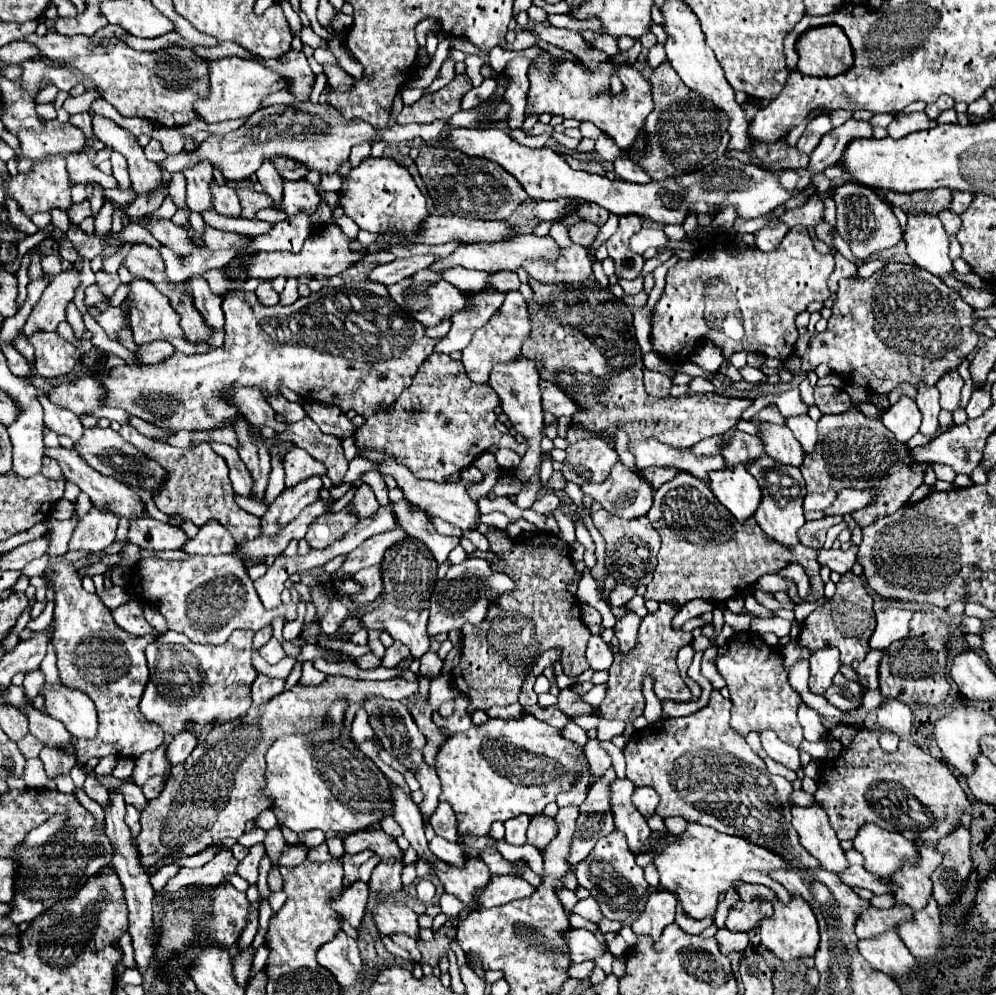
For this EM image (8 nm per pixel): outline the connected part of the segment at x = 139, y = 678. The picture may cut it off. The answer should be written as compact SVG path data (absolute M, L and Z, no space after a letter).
M58 561L50 565L50 573L42 575L48 585L56 591L54 599L54 651L58 657L58 673L60 681L68 683L72 687L82 689L84 693L94 699L96 711L98 711L98 735L96 739L72 739L76 747L76 757L78 761L86 763L90 757L106 757L106 755L116 755L116 757L138 757L146 751L154 751L162 741L164 733L156 723L146 723L144 715L138 711L138 703L142 699L142 691L148 681L148 667L146 667L146 657L144 649L148 643L152 643L156 637L154 635L130 635L122 631L114 619L110 609L100 601L96 593L86 593L82 589L80 577L76 567L70 561Z

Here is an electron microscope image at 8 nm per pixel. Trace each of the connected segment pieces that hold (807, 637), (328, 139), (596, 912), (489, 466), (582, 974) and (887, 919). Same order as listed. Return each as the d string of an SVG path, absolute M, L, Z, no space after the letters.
M852 571L844 573L836 583L834 597L804 619L800 629L800 645L808 647L810 651L824 649L824 647L838 647L840 661L844 665L852 665L852 661L864 659L866 653L870 651L868 639L874 633L874 625L876 625L872 603L874 601L864 589L860 577L856 577Z
M312 101L304 103L290 103L290 105L272 105L266 109L256 111L254 115L248 117L248 121L232 133L226 135L212 135L206 141L200 143L198 151L194 155L180 153L180 155L170 155L162 167L168 169L170 173L184 171L186 167L194 165L198 159L210 159L212 165L220 167L224 177L228 181L242 181L248 179L250 173L256 173L258 167L262 165L262 157L274 157L274 155L286 155L302 161L308 169L318 171L318 173L336 173L338 167L348 161L350 149L358 143L372 143L372 141L386 141L390 145L402 145L412 141L414 137L426 139L430 145L438 145L436 139L444 127L444 121L434 121L430 125L396 125L392 129L382 129L376 131L368 123L356 119L356 121L346 121L334 107L330 105L320 105Z
M588 897L588 899L582 899L578 901L572 909L564 909L566 915L582 915L584 919L592 921L592 923L598 923L602 919L602 913L600 913L600 907L598 907L598 901L594 897Z
M482 453L482 455L474 461L474 467L478 467L482 473L488 473L488 471L496 471L496 469L500 469L500 465L496 463L496 459L494 459L492 453Z
M586 961L586 963L578 963L578 965L572 965L570 967L570 977L572 979L588 979L590 971L594 969L594 963L592 961Z
M870 905L862 915L858 915L856 935L860 939L884 933L884 931L898 931L900 921L908 921L912 917L912 909L906 905L892 905L890 909L876 909Z

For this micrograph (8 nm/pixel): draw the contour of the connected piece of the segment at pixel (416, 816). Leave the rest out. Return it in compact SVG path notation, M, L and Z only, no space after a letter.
M390 783L390 791L392 791L392 803L394 803L394 819L396 823L402 827L402 833L404 837L410 841L410 845L418 851L420 857L426 857L434 863L434 871L440 871L440 869L446 869L448 863L436 859L430 849L428 849L428 841L424 837L424 825L422 825L422 815L416 807L416 803L410 799L410 795L406 795L402 791L400 785L396 783Z

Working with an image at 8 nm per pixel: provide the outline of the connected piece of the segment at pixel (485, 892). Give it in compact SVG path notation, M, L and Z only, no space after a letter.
M490 875L490 883L478 891L478 907L492 909L514 899L524 899L534 893L534 887L518 875Z

